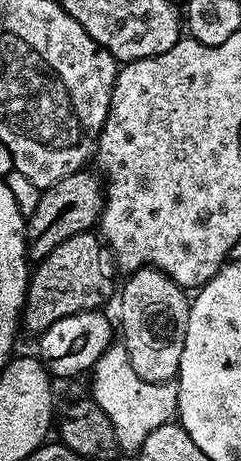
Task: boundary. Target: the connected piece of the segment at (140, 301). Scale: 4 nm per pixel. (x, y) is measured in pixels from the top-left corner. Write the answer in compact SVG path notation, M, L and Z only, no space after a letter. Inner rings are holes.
M153 266L138 268L125 277L126 285L122 288L122 336L132 362L132 370L144 382L157 384L171 383L180 370L180 354L184 350L184 334L188 330L188 314L191 301L179 284L172 282L165 274Z

